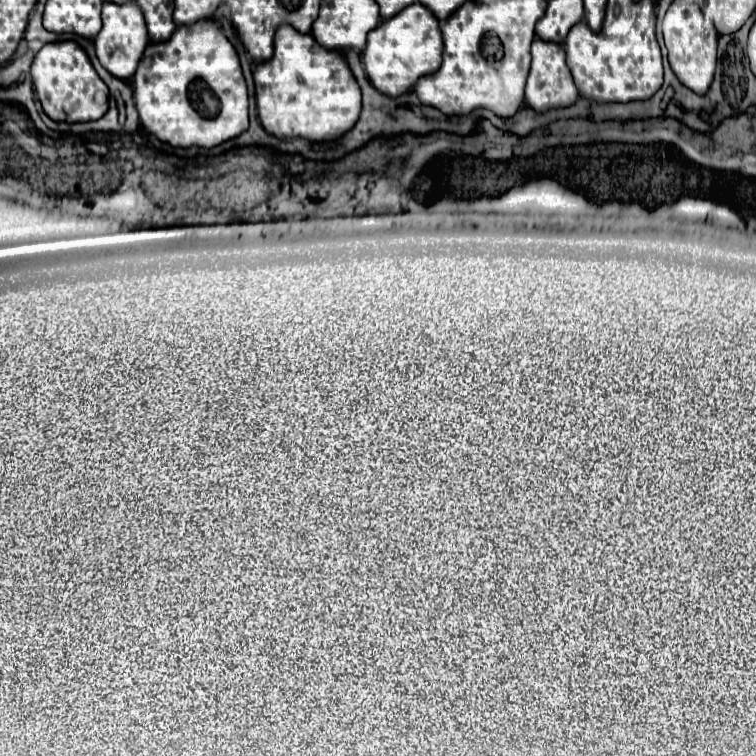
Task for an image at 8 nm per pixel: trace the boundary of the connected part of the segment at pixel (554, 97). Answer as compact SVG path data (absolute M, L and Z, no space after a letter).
M535 38L531 44L531 54L533 54L533 62L531 62L531 72L529 72L527 86L525 86L527 106L531 106L537 112L571 106L579 98L579 92L565 64L565 50L555 42L545 42L545 40Z

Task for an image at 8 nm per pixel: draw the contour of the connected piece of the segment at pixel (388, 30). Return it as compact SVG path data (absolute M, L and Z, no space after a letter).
M419 2L401 10L401 14L383 20L375 30L367 34L367 48L363 50L363 64L371 84L387 96L401 96L411 90L417 78L433 74L441 66L443 38L439 22L433 12Z

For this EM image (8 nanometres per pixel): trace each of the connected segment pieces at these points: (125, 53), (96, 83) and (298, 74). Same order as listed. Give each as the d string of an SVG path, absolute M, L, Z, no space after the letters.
M105 2L103 4L103 28L95 36L95 50L97 50L99 62L105 70L109 70L115 78L129 80L137 70L137 64L143 56L147 42L149 42L147 26L145 26L141 8L135 2L125 2L125 4Z
M73 40L45 44L35 54L31 76L43 112L55 122L89 122L99 120L107 112L109 90L91 66L85 50Z
M289 24L277 28L273 58L256 65L253 78L259 120L277 138L335 140L351 130L359 118L361 90L345 58L319 46L311 34L301 34Z

